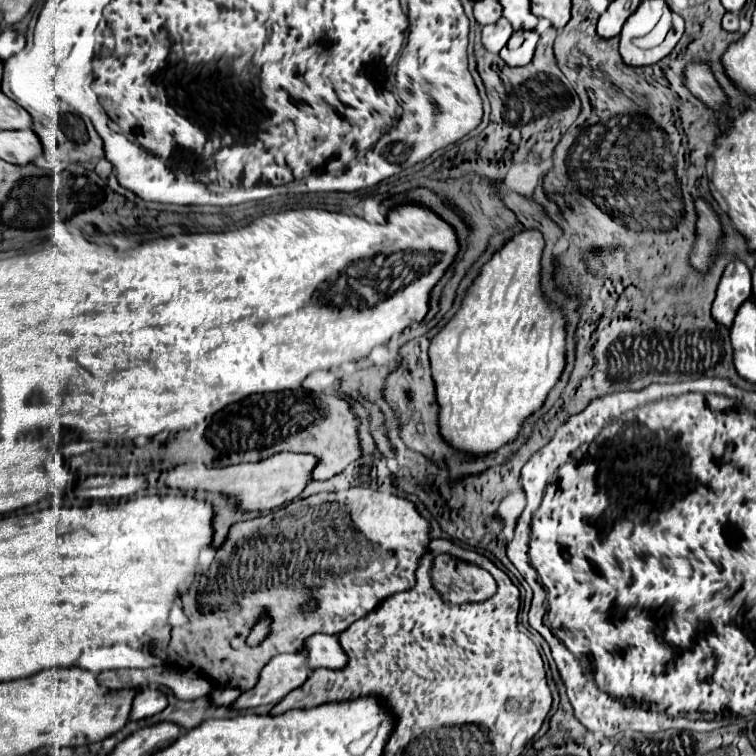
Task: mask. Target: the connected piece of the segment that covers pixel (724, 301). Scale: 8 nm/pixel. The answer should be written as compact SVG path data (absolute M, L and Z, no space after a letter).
M733 259L723 271L723 277L717 287L717 297L713 301L713 317L721 323L727 323L731 327L733 315L737 313L737 307L751 295L751 271L749 267Z

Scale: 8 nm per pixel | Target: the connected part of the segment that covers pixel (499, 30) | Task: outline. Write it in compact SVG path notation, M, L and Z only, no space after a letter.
M501 17L497 23L483 27L483 45L487 51L499 53L507 45L511 35L513 35L511 23L505 17Z

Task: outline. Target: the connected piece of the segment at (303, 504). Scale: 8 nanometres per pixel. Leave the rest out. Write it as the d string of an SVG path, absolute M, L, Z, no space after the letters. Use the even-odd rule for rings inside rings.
M367 485L295 499L287 507L273 509L257 519L239 521L231 527L223 549L217 551L213 573L205 573L201 581L181 597L185 615L189 619L187 625L173 629L169 647L161 653L155 651L155 655L185 669L197 669L201 675L213 679L221 687L241 687L247 691L255 687L261 669L271 661L271 657L299 651L303 641L315 633L341 635L351 623L365 617L383 599L413 587L415 571L423 555L429 553L429 533L431 523L419 515L415 503L393 493L375 491ZM221 553L235 553L227 557L231 565L235 563L235 573L221 573ZM263 609L273 617L271 635L265 639L265 643L261 643L261 647L247 647L245 639L249 629L243 631L243 625L255 625L255 615L259 615Z

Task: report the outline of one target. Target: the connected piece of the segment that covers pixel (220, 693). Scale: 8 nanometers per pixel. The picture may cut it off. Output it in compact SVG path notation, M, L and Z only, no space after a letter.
M217 688L210 697L216 705L230 705L242 693L243 691L239 688Z

